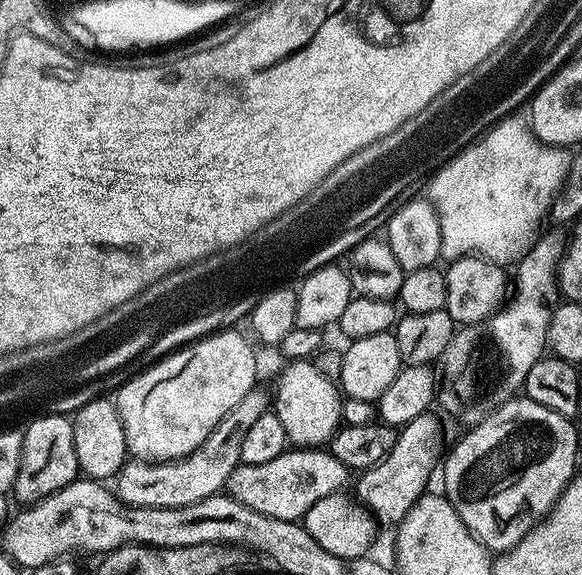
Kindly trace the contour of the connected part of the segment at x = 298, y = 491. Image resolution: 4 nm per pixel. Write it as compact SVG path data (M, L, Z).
M292 448L273 461L240 464L230 474L226 485L227 493L258 513L283 520L299 521L318 500L324 498L324 492L320 492L320 468L324 468L325 451L322 448Z

